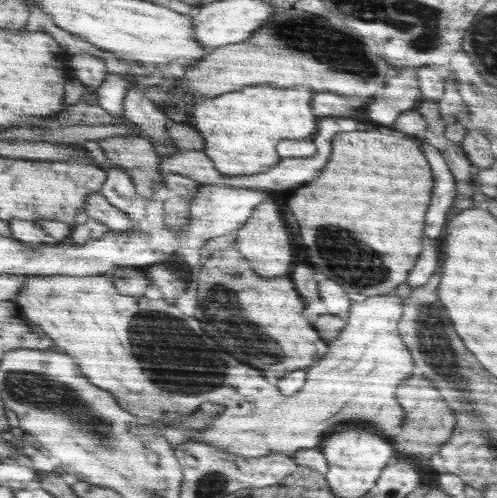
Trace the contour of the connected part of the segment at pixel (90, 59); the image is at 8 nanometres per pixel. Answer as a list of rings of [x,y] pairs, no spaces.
[[[80,52],[69,57],[69,62],[72,62],[72,68],[76,68],[73,71],[74,76],[86,87],[97,90],[105,82],[109,65],[104,59],[86,52]]]

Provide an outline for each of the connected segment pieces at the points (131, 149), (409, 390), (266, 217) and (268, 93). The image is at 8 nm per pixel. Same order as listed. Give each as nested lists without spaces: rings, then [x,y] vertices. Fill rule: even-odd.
[[[112,136],[98,141],[110,163],[126,170],[135,191],[144,198],[153,198],[152,184],[163,184],[163,175],[158,165],[160,156],[154,145],[138,136]]]
[[[410,376],[410,380],[406,380],[404,384],[400,384],[398,392],[398,404],[404,408],[404,422],[400,428],[400,434],[396,434],[396,438],[392,438],[394,448],[404,456],[408,452],[408,456],[416,458],[418,466],[424,476],[430,476],[433,470],[430,464],[430,456],[435,455],[441,449],[440,446],[450,438],[452,428],[455,427],[454,416],[452,410],[446,408],[446,404],[442,402],[438,390],[432,386],[430,380],[426,378],[418,378],[418,376]],[[408,422],[408,424],[406,424]],[[408,442],[408,448],[406,448]]]
[[[266,200],[255,206],[253,210],[254,212],[248,217],[248,222],[238,232],[234,232],[238,242],[234,246],[238,246],[236,249],[250,262],[249,265],[256,274],[264,278],[288,274],[292,270],[292,246],[290,246],[290,238],[282,222],[278,204],[272,200]]]
[[[256,84],[212,100],[198,99],[189,124],[202,135],[205,155],[222,174],[256,174],[270,170],[280,160],[274,146],[282,138],[308,138],[316,132],[316,116],[308,104],[310,98],[312,90],[308,86],[276,88],[274,84]]]

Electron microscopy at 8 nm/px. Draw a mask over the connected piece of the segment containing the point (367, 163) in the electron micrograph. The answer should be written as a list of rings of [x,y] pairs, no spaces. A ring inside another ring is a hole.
[[[380,125],[370,132],[344,132],[332,140],[332,154],[316,182],[310,182],[294,192],[288,206],[294,212],[302,242],[308,248],[308,258],[334,282],[338,282],[350,300],[362,302],[364,298],[392,292],[406,282],[408,272],[414,268],[422,252],[424,214],[432,198],[432,172],[427,158],[418,150],[412,138],[388,130]]]

